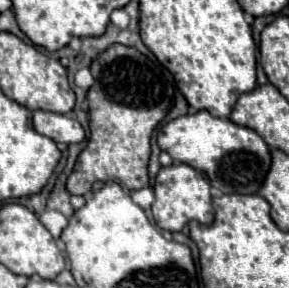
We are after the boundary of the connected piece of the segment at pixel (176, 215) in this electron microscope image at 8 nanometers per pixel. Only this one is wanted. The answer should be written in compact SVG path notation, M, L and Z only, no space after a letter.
M173 163L171 167L161 167L153 185L155 203L151 205L151 213L159 229L163 231L183 231L189 221L199 221L203 225L211 225L215 219L211 205L211 185L197 169L185 163Z

